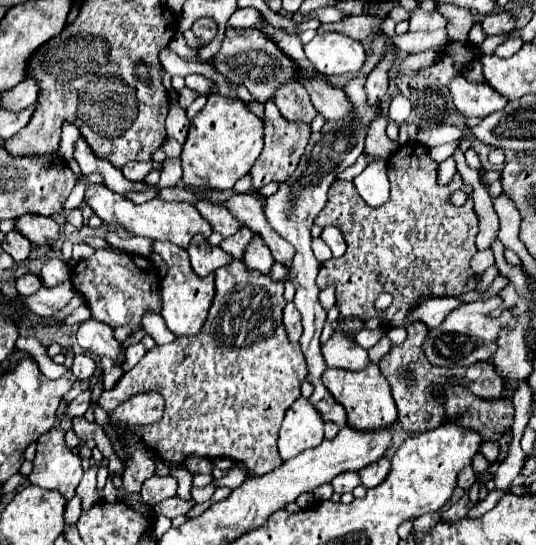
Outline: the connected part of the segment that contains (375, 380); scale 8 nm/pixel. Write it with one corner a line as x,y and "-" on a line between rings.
369,364
367,368
359,372
351,370
339,370
339,368
327,368
323,372
323,384
329,388
329,392
339,400
347,410
347,422
353,428
359,430
377,430
391,426
397,420
397,408
391,396
391,386
381,376
381,370
377,364

